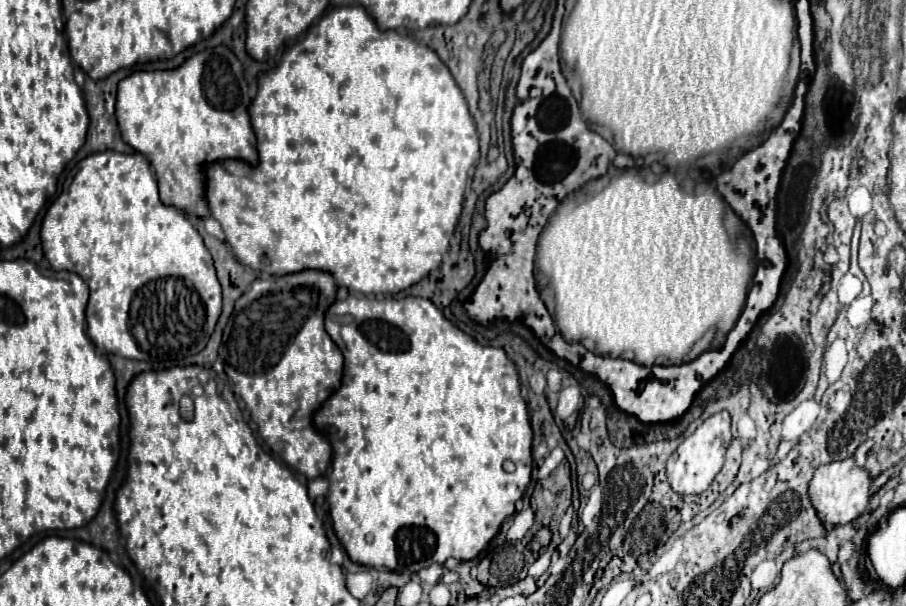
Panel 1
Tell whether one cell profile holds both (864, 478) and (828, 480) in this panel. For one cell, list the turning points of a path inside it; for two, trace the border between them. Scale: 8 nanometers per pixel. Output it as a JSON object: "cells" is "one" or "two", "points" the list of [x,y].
{"cells":"one","points":[[846,484]]}

